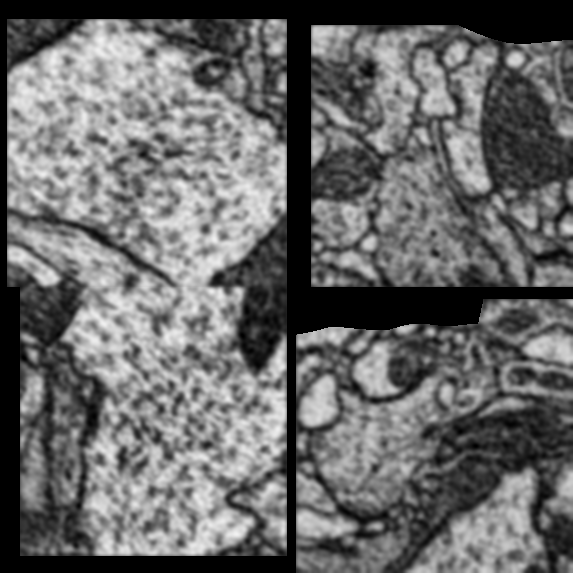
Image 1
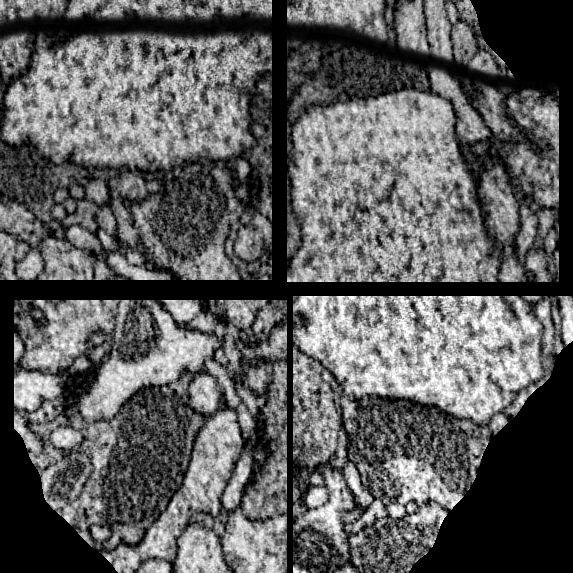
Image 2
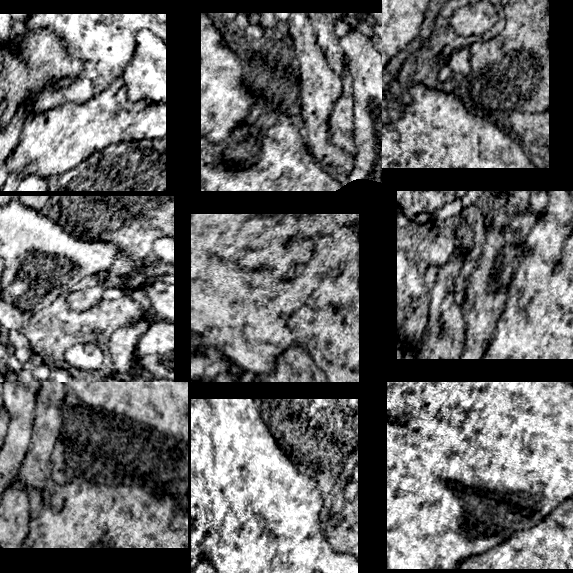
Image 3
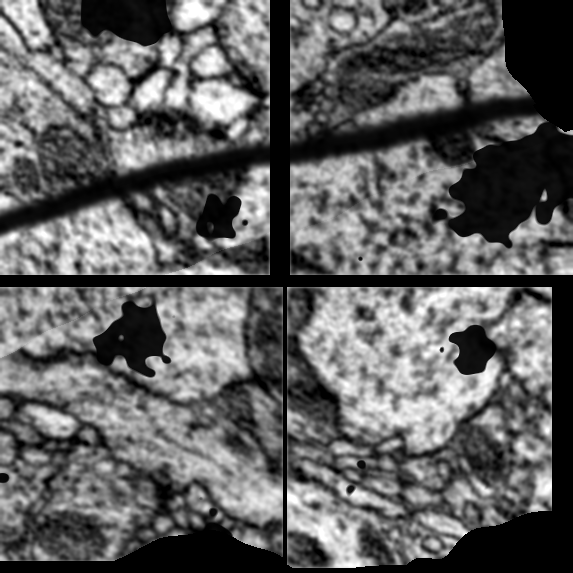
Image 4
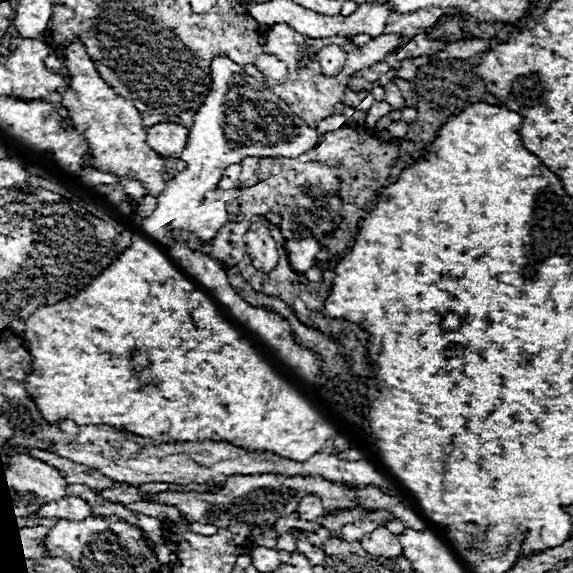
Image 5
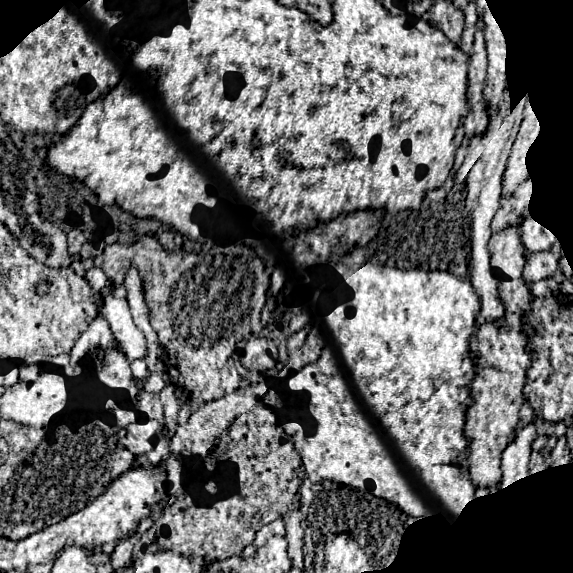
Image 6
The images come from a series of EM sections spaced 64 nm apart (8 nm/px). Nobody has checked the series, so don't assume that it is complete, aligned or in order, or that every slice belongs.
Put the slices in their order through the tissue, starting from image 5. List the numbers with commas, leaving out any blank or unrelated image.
5, 3, 2, 6, 1, 4

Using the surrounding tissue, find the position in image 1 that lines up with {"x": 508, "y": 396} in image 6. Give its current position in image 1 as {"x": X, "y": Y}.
{"x": 88, "y": 273}

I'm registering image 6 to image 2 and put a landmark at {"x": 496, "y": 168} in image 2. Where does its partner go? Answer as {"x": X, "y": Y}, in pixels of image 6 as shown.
{"x": 510, "y": 370}

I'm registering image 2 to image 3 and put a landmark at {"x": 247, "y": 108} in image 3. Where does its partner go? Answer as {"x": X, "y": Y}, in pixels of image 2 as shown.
{"x": 15, "y": 125}

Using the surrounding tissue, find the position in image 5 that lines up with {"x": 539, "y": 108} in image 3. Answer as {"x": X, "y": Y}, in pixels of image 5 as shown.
{"x": 339, "y": 173}

